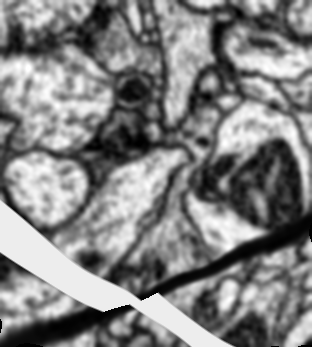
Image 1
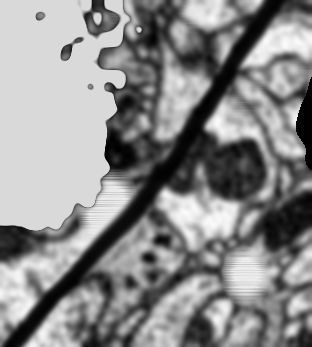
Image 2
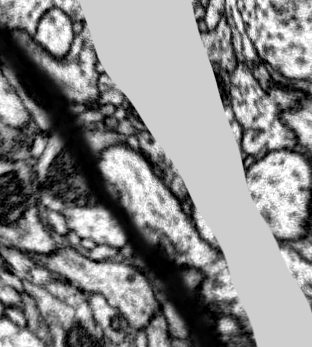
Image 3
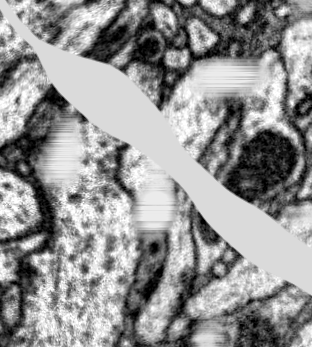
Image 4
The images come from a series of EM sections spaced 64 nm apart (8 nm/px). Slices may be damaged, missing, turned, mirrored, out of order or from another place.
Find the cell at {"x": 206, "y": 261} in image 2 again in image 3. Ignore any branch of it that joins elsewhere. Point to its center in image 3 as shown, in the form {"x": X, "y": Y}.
{"x": 101, "y": 253}

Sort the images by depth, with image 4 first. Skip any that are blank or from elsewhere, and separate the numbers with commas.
4, 3, 1, 2

